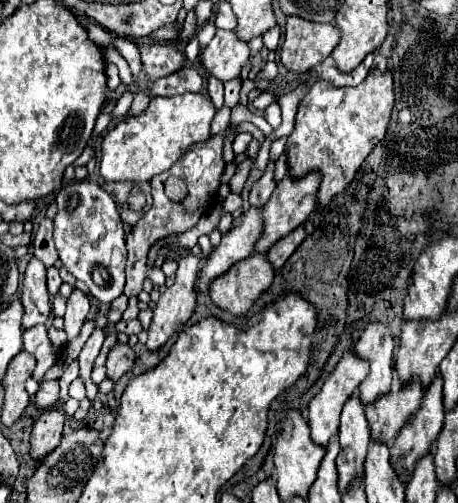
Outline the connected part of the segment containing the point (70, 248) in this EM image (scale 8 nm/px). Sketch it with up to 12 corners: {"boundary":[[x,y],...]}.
{"boundary":[[95,182],[59,190],[53,240],[91,298],[125,286],[125,230]]}

